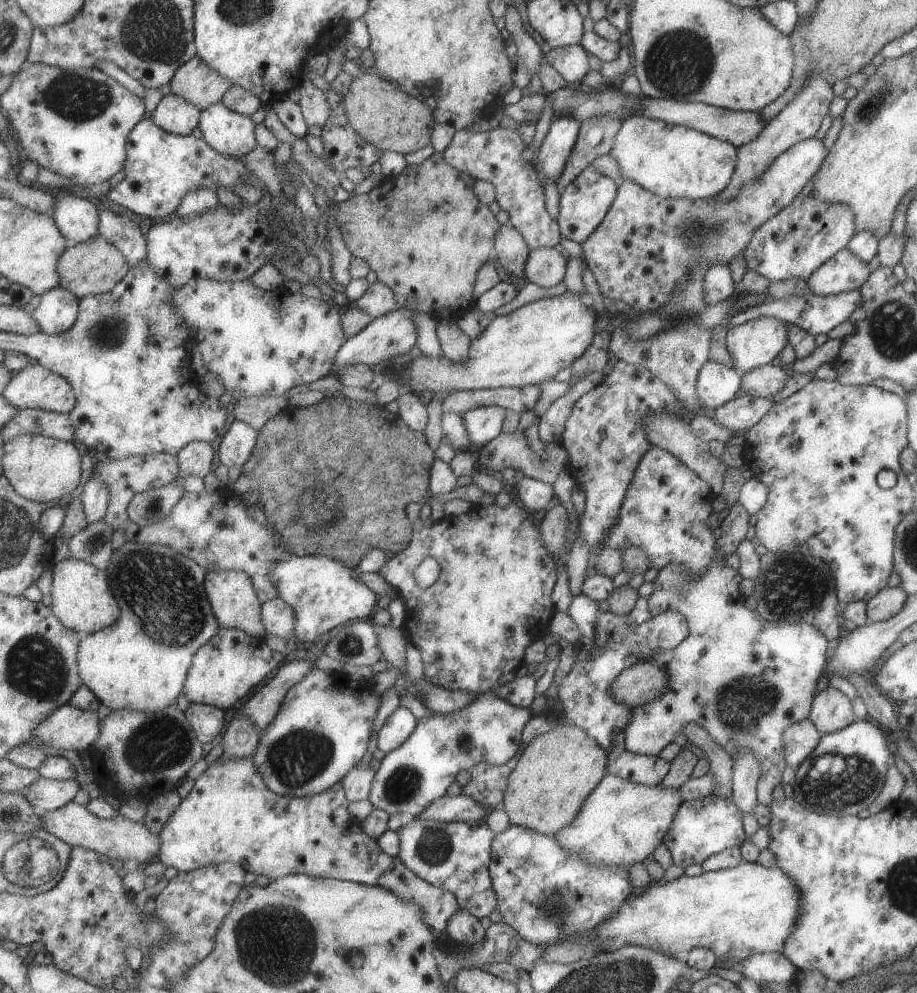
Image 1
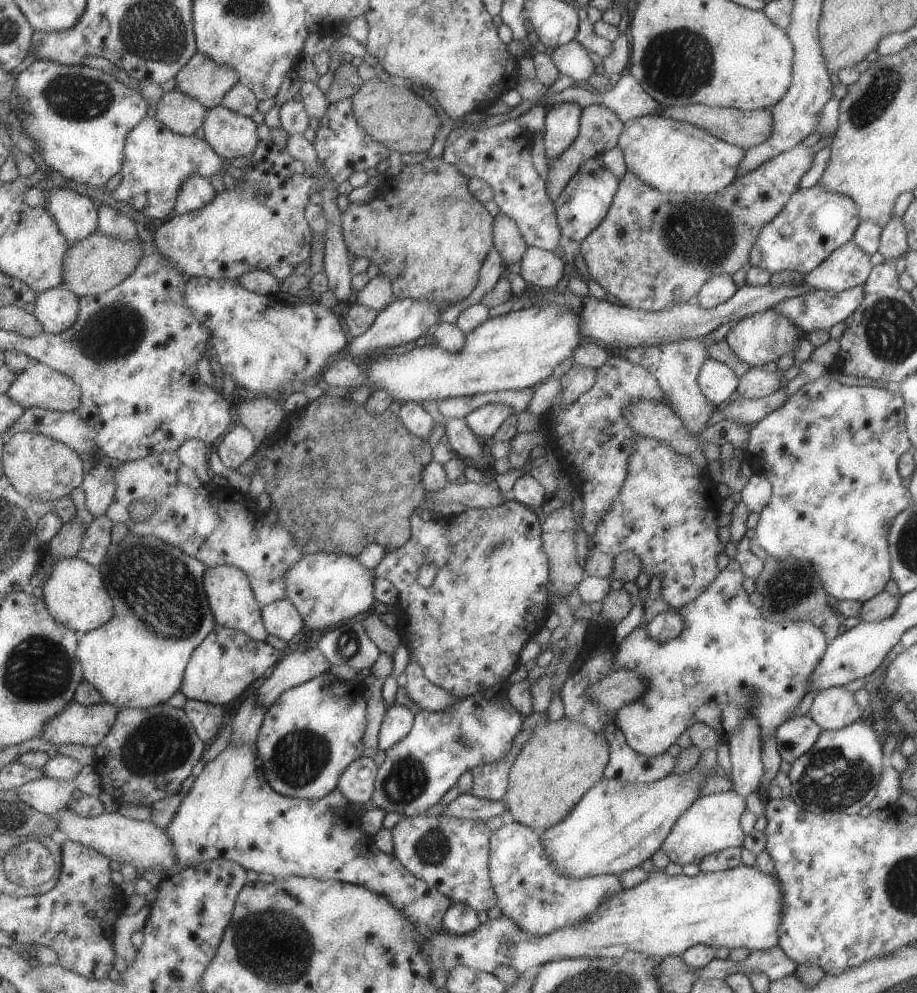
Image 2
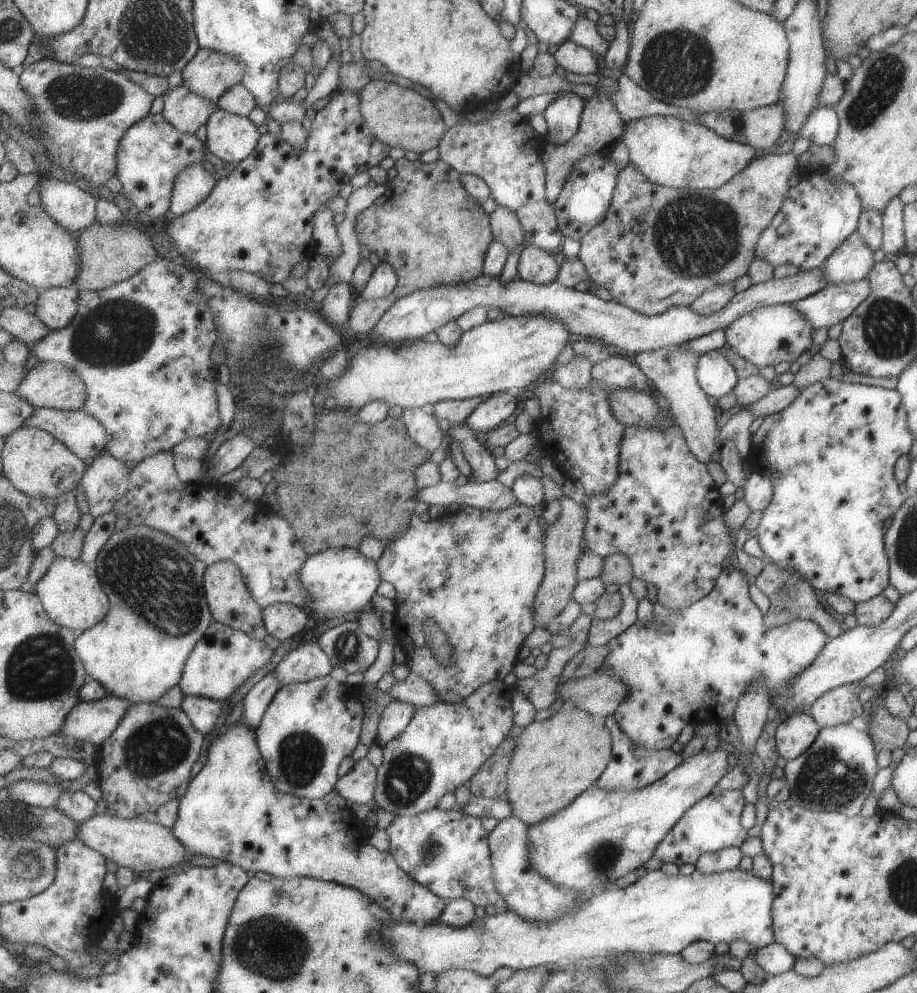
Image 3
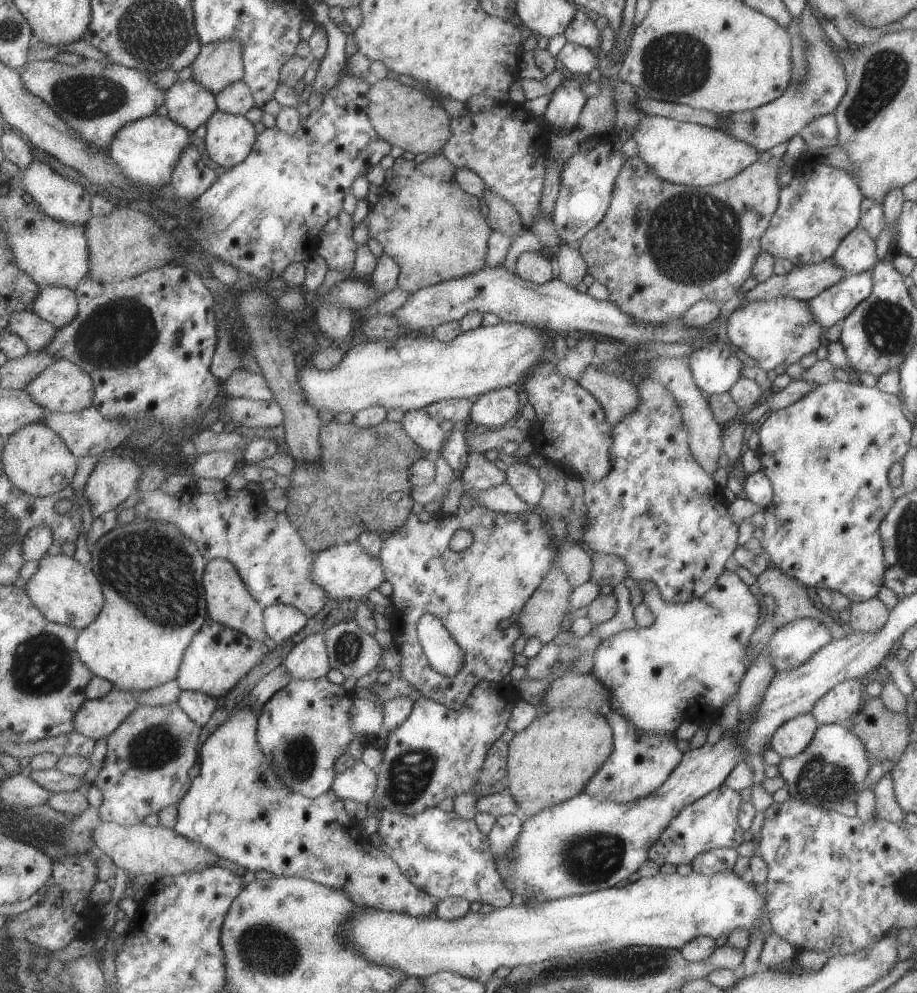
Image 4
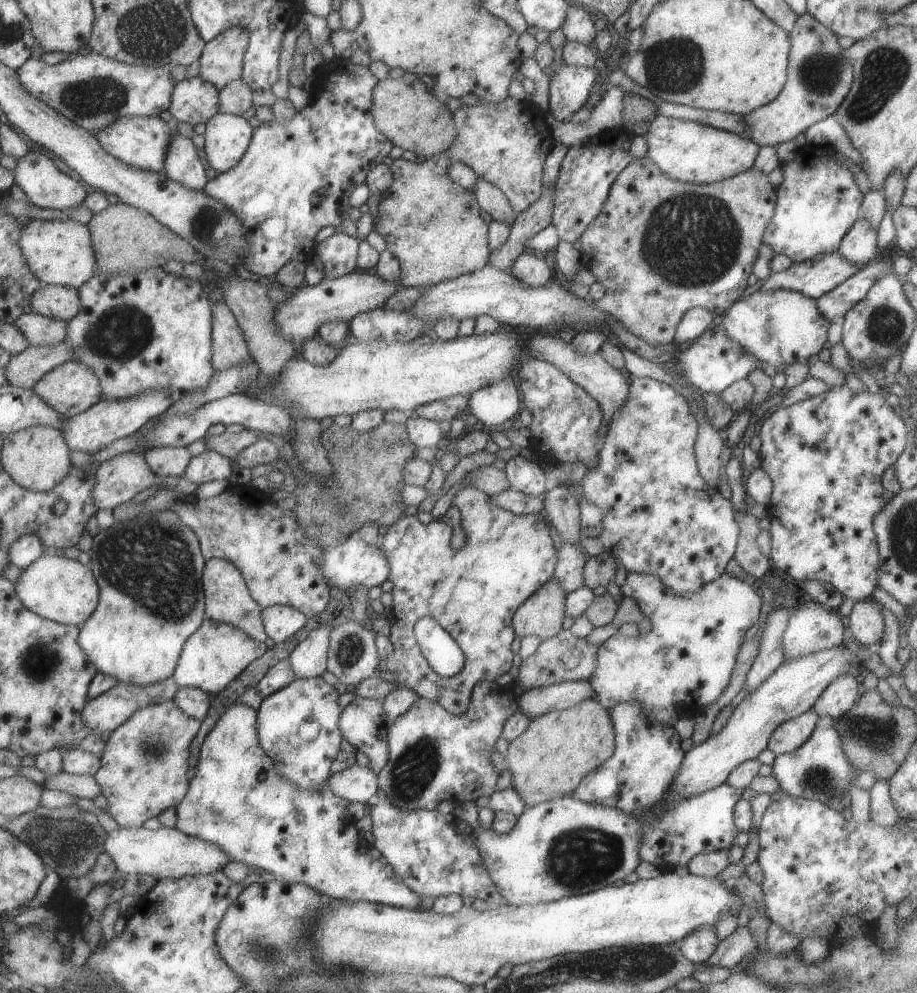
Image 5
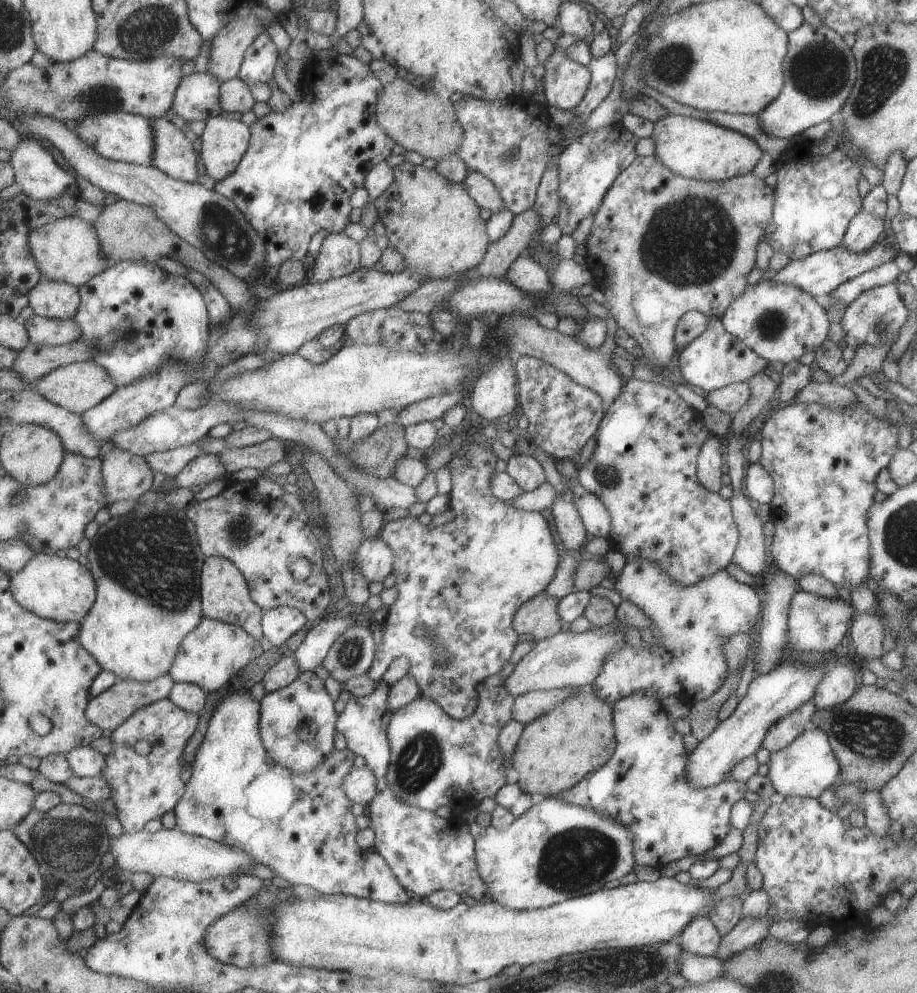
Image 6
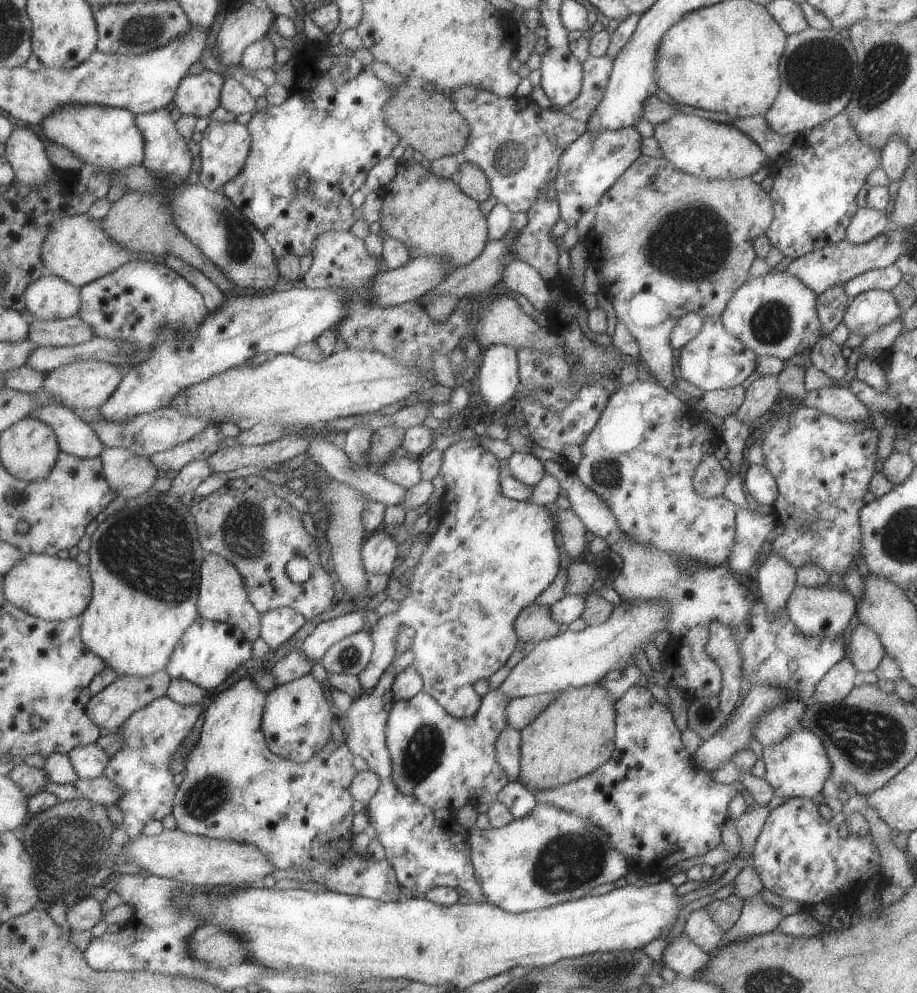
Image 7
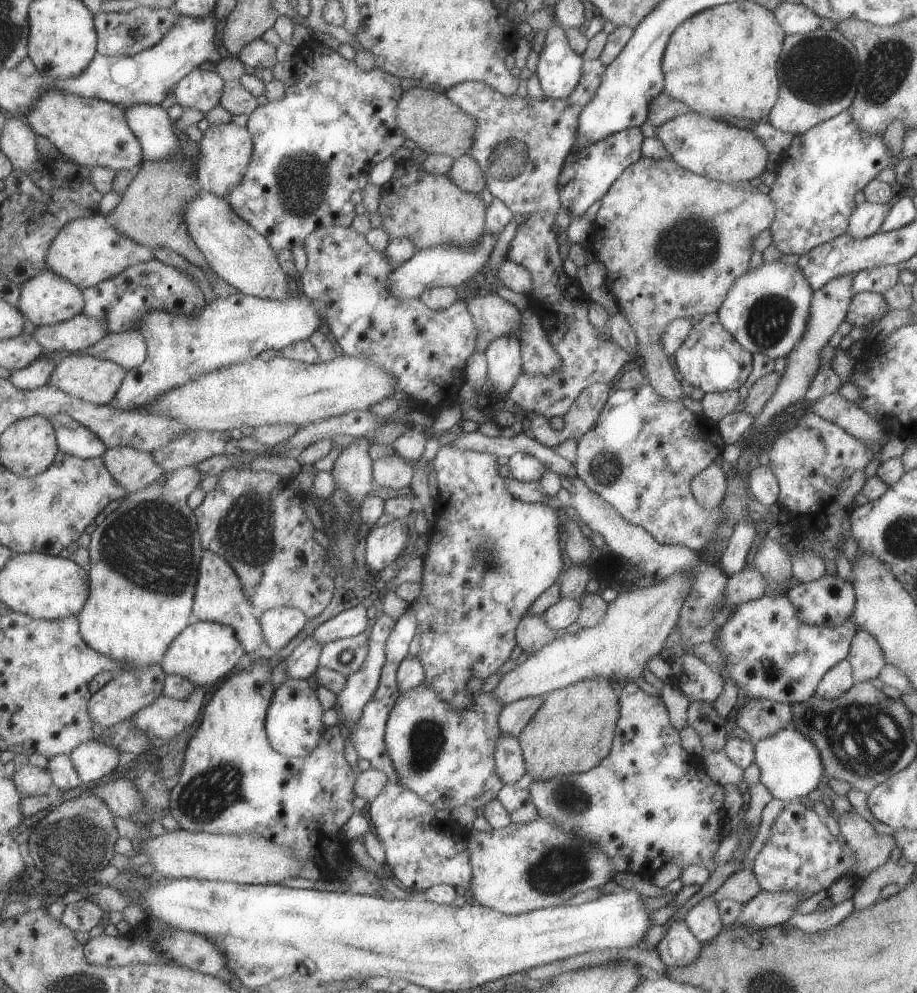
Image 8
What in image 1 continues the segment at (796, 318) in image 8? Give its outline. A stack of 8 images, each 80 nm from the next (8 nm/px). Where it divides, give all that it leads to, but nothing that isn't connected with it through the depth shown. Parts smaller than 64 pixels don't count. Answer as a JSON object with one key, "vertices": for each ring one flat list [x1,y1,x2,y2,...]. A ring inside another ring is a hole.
{"vertices":[[760,316,726,330,726,349,737,371,746,373,769,363,786,346,786,324]]}

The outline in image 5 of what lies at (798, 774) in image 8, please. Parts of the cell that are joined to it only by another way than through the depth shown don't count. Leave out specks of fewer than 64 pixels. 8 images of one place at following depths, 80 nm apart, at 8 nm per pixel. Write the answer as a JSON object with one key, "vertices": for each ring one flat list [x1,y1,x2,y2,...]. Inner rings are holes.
{"vertices":[[816,728,798,748,792,752,775,755,772,776,779,789,795,799,803,798,827,804,832,797,841,798,847,793,852,781,858,776,855,766,849,764,839,742,839,732,831,728]]}

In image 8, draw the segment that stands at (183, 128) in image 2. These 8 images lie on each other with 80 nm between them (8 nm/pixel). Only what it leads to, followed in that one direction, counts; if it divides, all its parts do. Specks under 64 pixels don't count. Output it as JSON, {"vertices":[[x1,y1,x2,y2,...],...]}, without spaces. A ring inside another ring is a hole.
{"vertices":[[197,67,176,86,174,95,182,107,206,113,221,104,225,84,226,80,217,72]]}

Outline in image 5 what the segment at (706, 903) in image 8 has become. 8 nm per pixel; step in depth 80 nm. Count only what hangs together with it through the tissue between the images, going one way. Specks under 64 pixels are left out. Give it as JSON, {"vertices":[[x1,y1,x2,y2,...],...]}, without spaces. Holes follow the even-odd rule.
{"vertices":[[697,928,695,932,683,936,677,946,688,962,697,964,709,959,718,942,714,928]]}

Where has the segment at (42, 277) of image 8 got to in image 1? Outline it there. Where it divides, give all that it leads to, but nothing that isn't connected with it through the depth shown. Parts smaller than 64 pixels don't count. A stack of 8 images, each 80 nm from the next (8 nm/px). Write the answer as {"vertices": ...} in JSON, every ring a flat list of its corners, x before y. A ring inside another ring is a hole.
{"vertices":[[61,286,40,295,40,303,33,310,33,316,43,332,58,335,74,327,80,313,80,298,69,289]]}

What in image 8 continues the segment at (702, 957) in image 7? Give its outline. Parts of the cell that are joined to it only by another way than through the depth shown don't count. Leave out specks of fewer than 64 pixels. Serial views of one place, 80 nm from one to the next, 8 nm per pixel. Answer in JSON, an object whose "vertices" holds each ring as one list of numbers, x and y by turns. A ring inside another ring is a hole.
{"vertices":[[671,919,665,926,665,934,656,944,658,956,666,967,680,967,693,962,700,948,701,943,683,919]]}

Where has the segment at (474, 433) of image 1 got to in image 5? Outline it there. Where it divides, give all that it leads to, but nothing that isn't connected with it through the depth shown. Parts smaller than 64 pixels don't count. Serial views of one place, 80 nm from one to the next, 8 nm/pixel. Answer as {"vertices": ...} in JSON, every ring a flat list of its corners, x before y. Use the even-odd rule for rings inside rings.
{"vertices":[[515,376,489,384,470,398,470,410,488,430,513,419,521,410,521,392]]}

